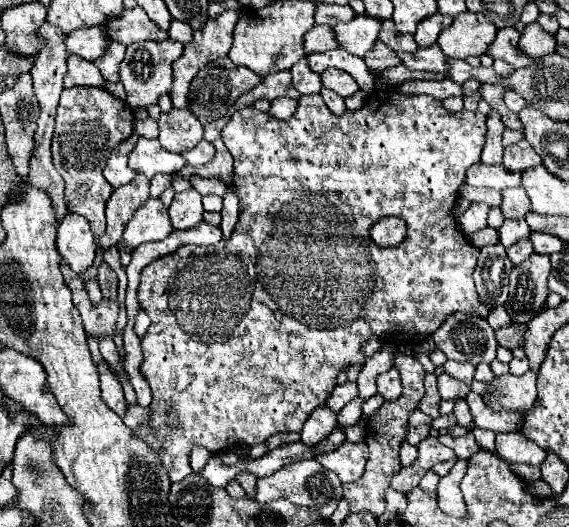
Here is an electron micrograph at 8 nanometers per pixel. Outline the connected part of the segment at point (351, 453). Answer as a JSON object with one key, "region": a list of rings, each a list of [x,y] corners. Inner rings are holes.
{"region":[[[344,442],[340,448],[318,454],[316,460],[326,468],[332,470],[342,482],[356,482],[364,474],[364,466],[368,460],[368,446],[362,442],[350,444]]]}

